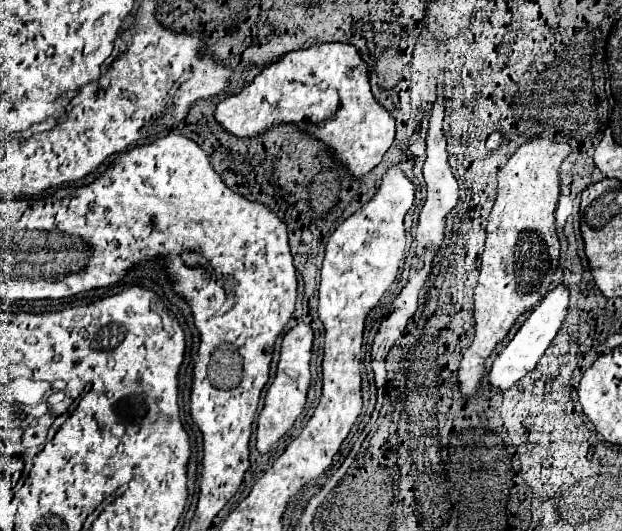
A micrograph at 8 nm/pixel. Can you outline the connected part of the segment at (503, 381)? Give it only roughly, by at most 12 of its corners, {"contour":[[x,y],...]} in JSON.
{"contour":[[551,290],[497,354],[487,376],[509,390],[559,332],[569,290]]}

